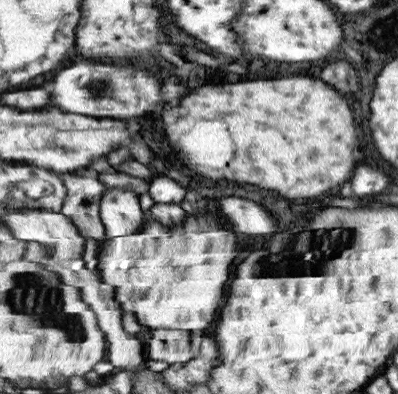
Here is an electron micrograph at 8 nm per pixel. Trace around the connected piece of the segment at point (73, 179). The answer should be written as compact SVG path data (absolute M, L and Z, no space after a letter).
M91 172L60 174L68 190L63 214L72 219L84 236L98 243L97 253L101 244L108 240L106 226L100 218L100 204L106 186L97 180Z

